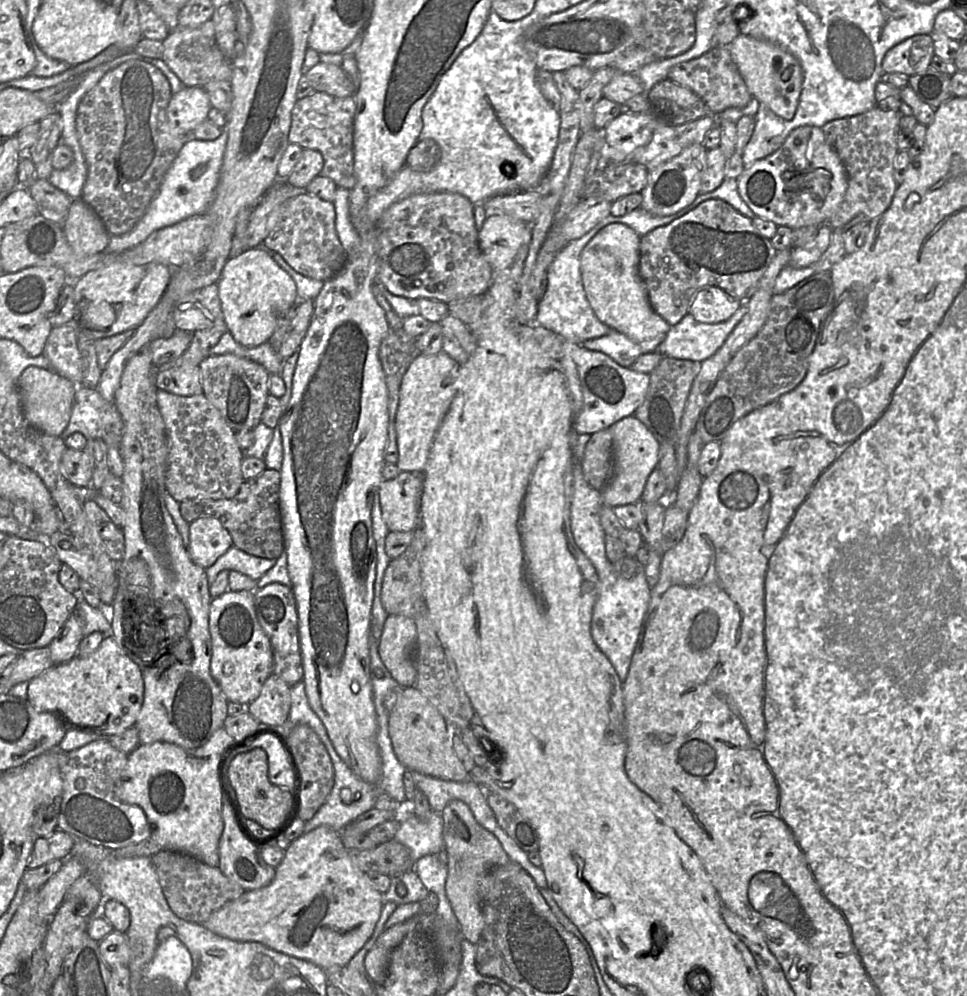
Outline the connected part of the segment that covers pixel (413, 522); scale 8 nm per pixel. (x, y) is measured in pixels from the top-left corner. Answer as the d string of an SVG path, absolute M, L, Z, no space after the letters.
M423 471L403 472L390 480L383 480L378 489L383 519L390 531L413 531L420 523Z

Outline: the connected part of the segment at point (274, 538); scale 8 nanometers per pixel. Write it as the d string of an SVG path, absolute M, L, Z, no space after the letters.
M266 468L258 476L244 480L233 498L185 500L180 503L180 514L188 523L201 517L217 518L228 530L236 548L253 556L277 560L284 552L279 500L280 482L280 471Z

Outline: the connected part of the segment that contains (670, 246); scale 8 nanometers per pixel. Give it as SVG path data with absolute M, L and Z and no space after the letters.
M709 199L671 223L640 237L639 275L653 310L673 326L689 313L693 297L705 286L717 286L745 304L757 291L761 277L776 253L771 240L757 230L751 219L723 200Z

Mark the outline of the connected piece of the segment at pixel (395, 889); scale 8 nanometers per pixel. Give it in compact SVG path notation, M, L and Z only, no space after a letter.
M409 870L391 878L391 884L387 892L381 893L382 902L394 902L397 905L425 900L429 891L421 882L414 870Z

